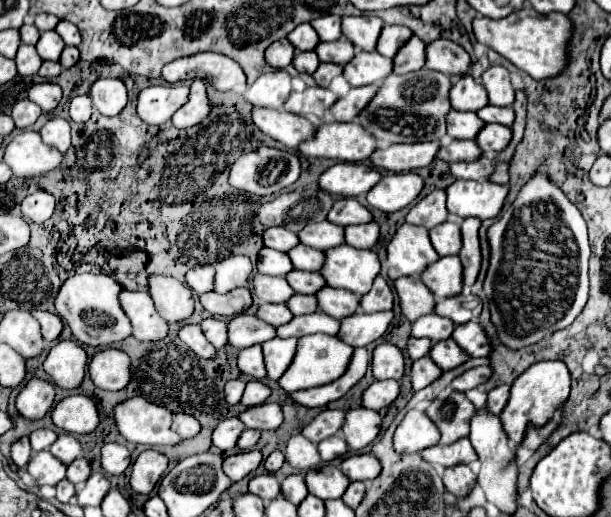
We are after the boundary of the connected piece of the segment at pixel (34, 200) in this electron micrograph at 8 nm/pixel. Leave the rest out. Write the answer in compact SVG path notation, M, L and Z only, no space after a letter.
M38 190L30 196L26 196L24 202L22 202L24 218L30 220L30 222L36 222L36 224L46 222L54 214L54 208L56 208L54 196L44 192L44 190Z

